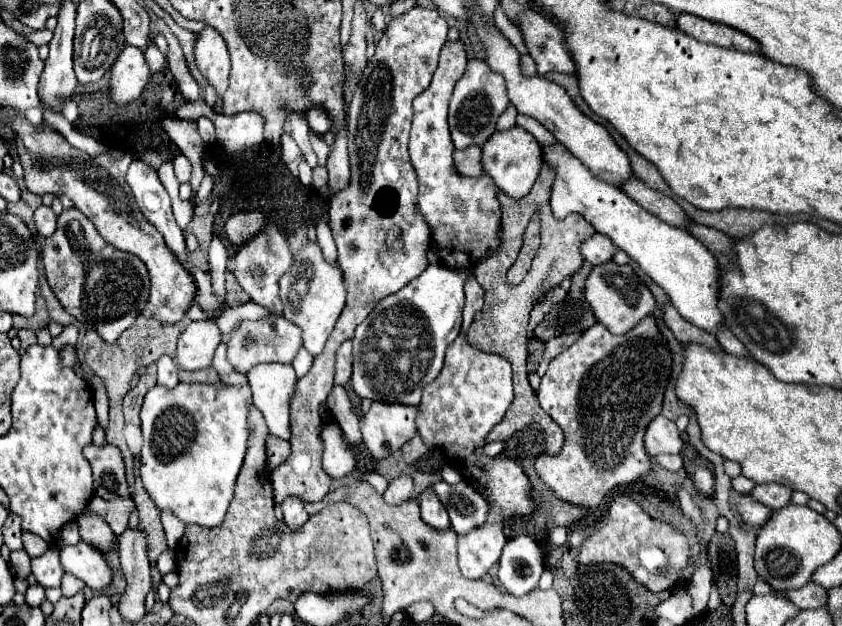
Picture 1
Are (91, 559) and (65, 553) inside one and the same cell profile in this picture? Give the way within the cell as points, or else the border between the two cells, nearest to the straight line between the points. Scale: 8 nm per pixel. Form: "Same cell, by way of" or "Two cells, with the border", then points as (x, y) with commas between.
Same cell, by way of (78, 559)

